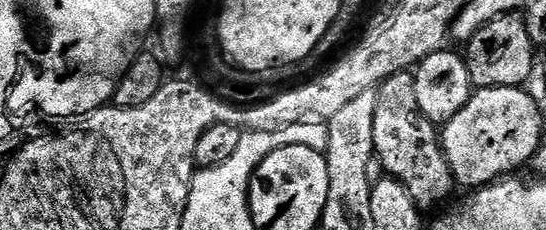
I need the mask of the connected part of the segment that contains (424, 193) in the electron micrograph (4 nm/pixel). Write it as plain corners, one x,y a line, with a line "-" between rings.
396,74
376,87
375,132
373,148
376,161
386,175
394,178
415,200
418,208
437,206
455,190
453,173
447,164
445,149
439,141
438,127
421,114
419,100
415,100
414,75

